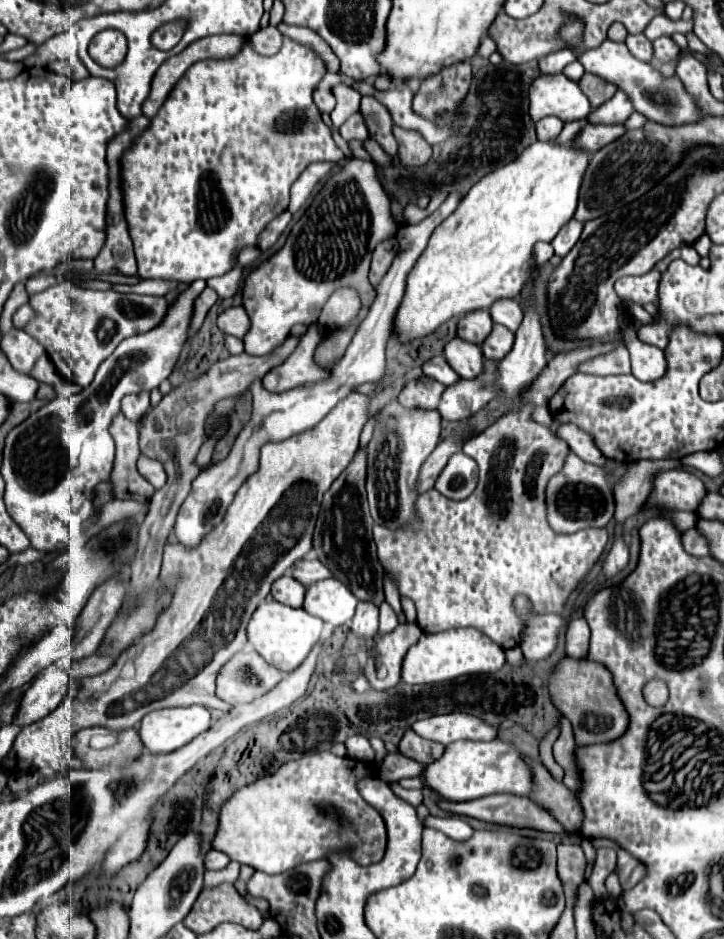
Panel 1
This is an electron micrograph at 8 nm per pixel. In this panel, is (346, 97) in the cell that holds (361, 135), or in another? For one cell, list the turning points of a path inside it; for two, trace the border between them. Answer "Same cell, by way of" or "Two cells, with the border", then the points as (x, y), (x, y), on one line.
Two cells, with the border (338, 129), (341, 128), (341, 125), (343, 125), (343, 123), (345, 123), (345, 121), (347, 121), (347, 119), (351, 117), (351, 115), (360, 112)

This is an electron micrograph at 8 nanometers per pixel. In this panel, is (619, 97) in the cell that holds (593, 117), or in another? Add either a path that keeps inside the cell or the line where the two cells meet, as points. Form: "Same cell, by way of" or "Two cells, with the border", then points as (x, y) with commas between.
Same cell, by way of (608, 111)

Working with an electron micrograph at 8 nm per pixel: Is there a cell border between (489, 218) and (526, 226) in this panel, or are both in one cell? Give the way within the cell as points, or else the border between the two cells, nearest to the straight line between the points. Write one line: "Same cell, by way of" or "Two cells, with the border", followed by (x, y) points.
Same cell, by way of (526, 227)

